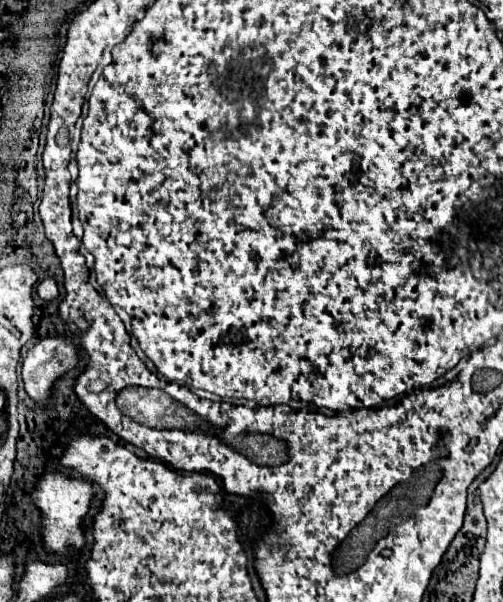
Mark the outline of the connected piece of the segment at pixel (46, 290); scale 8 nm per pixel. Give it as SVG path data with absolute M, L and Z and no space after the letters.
M46 277L44 281L39 282L36 292L44 301L54 301L60 295L60 291L56 287L56 281L52 277Z

